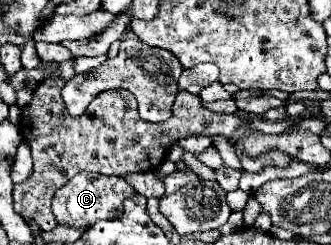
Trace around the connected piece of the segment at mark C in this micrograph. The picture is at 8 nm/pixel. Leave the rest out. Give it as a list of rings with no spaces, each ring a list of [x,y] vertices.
[[[77,173],[67,185],[63,185],[53,197],[53,215],[59,225],[87,229],[101,219],[117,219],[123,213],[123,201],[134,195],[133,187],[121,177],[107,177],[97,173]]]

